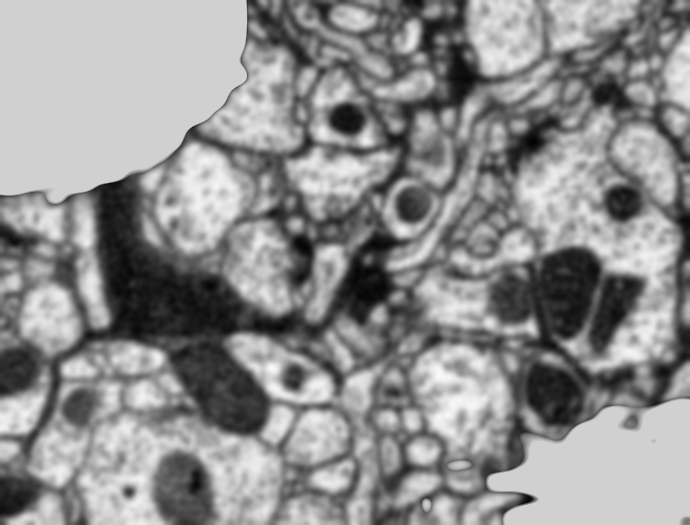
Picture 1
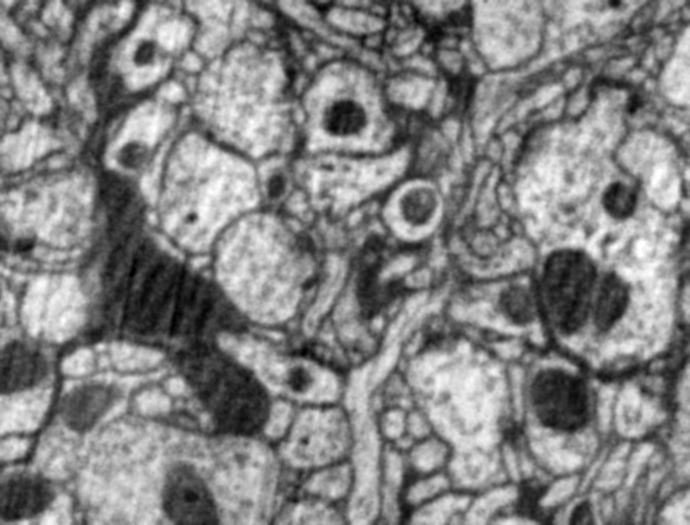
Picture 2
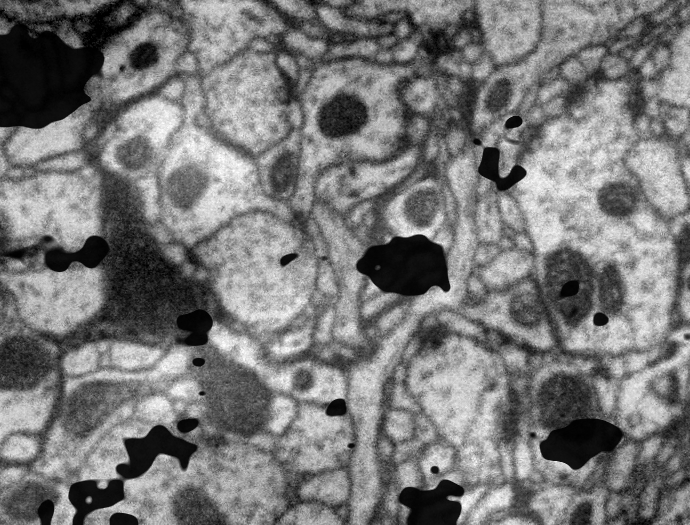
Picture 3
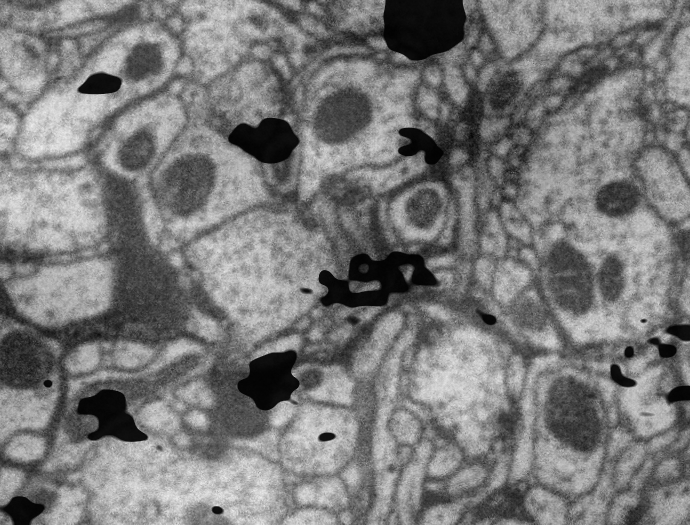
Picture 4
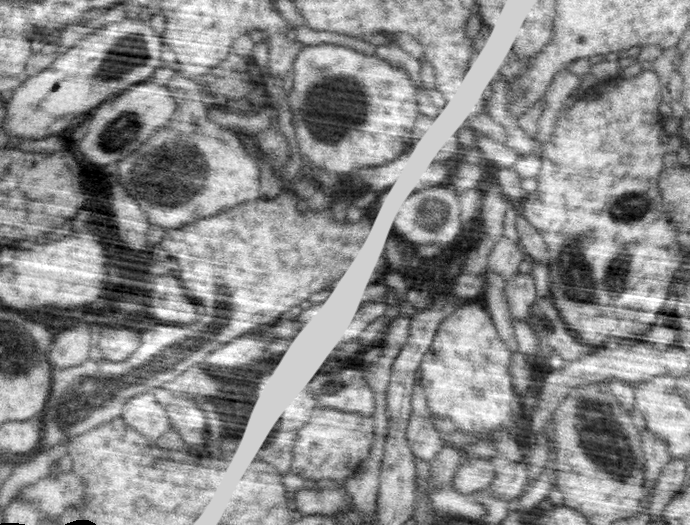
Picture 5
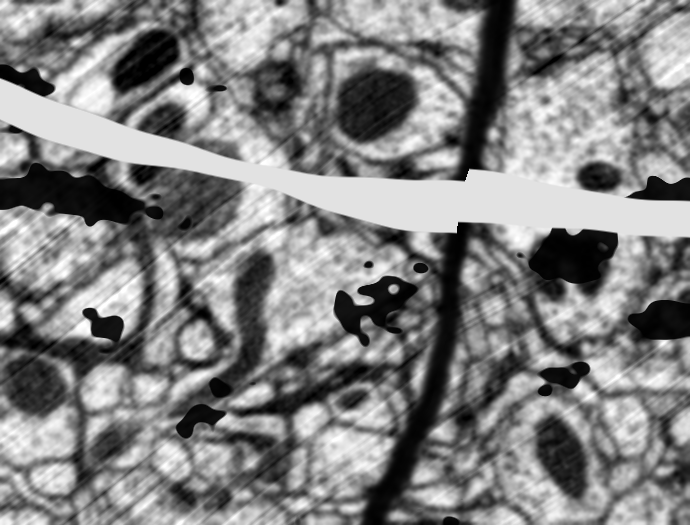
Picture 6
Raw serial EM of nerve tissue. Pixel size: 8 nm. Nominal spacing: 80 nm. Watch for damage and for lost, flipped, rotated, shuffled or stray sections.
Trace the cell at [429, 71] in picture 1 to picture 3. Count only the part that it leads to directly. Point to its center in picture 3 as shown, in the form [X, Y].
[420, 95]

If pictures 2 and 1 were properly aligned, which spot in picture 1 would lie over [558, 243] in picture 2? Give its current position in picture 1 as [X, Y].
[558, 243]

